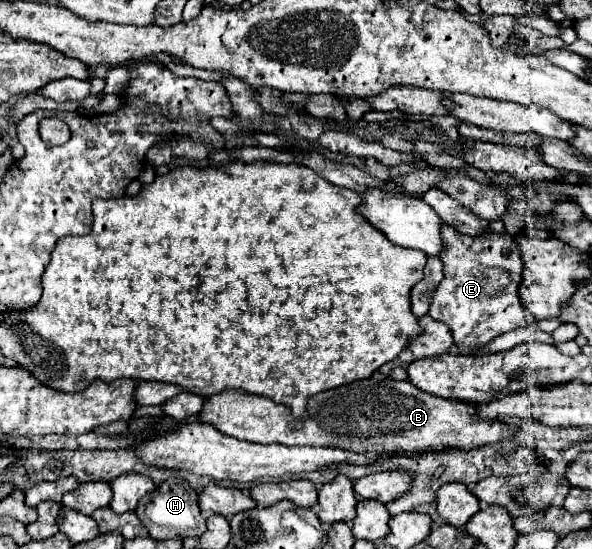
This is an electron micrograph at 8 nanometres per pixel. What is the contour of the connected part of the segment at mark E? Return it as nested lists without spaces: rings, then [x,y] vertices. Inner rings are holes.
[[[442,225],[442,237],[444,237],[444,245],[446,245],[446,249],[440,255],[442,263],[444,263],[444,279],[432,295],[430,317],[448,325],[458,353],[462,353],[462,355],[476,353],[478,349],[488,345],[498,335],[514,331],[518,327],[532,325],[534,317],[530,311],[526,311],[526,307],[522,305],[522,297],[520,297],[522,257],[520,257],[520,249],[518,249],[516,241],[512,239],[512,235],[490,231],[490,233],[486,233],[486,237],[466,237],[466,235],[458,233],[456,229]]]

